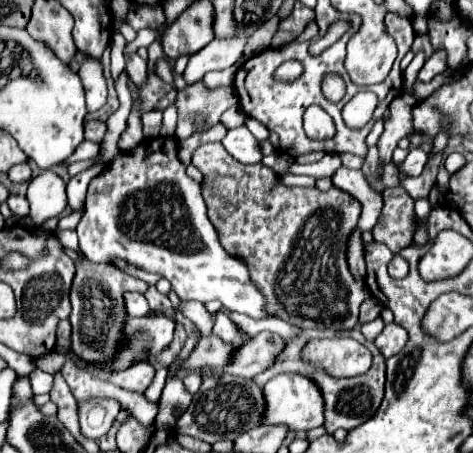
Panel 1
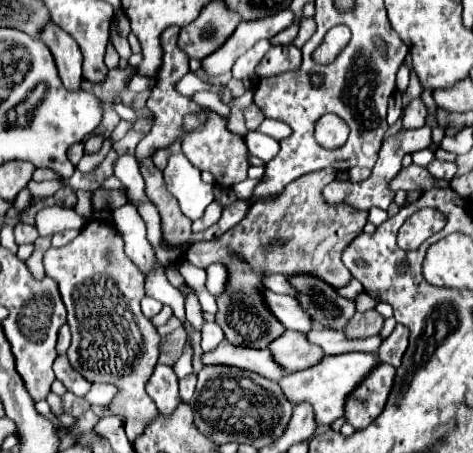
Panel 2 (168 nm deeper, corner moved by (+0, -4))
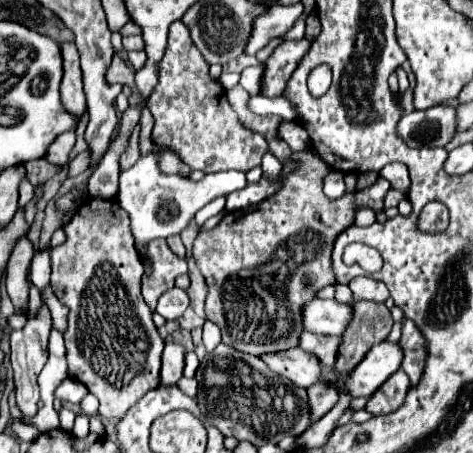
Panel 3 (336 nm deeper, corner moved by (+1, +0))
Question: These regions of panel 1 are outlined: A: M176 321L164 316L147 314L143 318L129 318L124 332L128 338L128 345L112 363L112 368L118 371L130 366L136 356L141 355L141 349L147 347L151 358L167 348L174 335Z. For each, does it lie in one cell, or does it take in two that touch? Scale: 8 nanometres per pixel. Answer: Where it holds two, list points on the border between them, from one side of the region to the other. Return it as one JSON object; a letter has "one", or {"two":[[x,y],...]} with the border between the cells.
{"A":"one"}

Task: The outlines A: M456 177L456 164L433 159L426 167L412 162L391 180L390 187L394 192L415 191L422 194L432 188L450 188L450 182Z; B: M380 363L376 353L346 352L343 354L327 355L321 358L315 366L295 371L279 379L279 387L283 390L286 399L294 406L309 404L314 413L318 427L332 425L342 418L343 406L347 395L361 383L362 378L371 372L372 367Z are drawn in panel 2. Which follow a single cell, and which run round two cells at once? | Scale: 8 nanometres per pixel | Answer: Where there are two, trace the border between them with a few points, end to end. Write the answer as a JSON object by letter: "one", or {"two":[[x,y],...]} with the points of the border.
{"A":{"two":[[426,167],[425,169],[436,178],[448,179],[450,181]]},"B":"one"}

